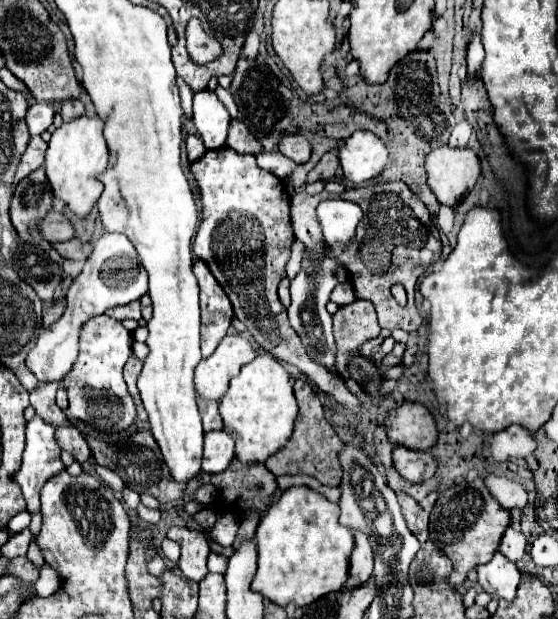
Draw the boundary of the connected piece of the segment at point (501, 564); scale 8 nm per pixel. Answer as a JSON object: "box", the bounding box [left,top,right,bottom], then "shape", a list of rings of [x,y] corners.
{"box":[477,551,521,601],"shape":[[[499,551],[493,555],[489,563],[477,567],[477,575],[479,575],[479,585],[483,587],[485,593],[497,595],[499,599],[505,599],[505,601],[515,599],[521,573],[515,567],[515,563],[511,563]]]}

